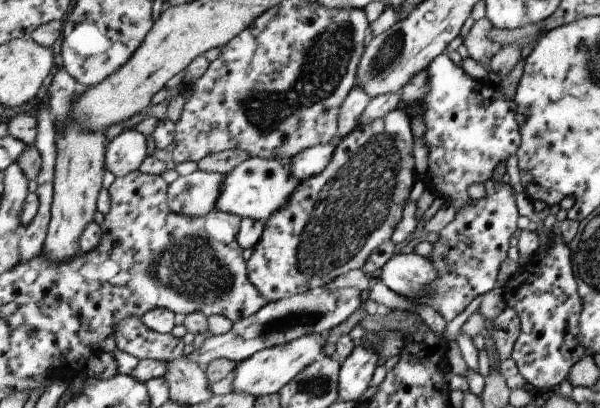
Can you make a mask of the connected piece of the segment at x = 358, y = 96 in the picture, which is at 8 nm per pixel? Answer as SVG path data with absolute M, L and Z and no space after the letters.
M355 86L347 96L341 112L339 112L339 120L337 120L337 135L344 138L346 135L351 134L358 126L361 114L365 112L365 108L369 106L371 96L369 92L365 92L363 88Z

